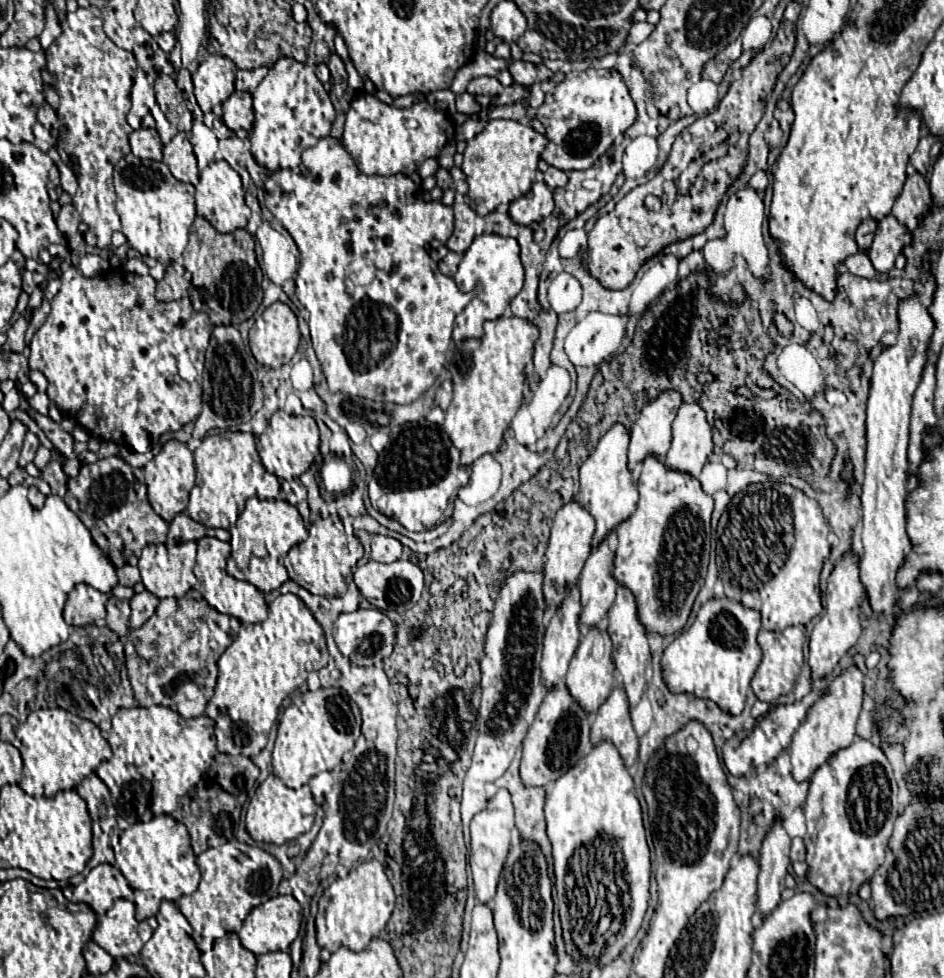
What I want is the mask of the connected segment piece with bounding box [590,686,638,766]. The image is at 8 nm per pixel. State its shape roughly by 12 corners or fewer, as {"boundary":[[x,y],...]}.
{"boundary":[[616,686],[592,720],[592,744],[610,740],[626,766],[638,736],[630,702]]}

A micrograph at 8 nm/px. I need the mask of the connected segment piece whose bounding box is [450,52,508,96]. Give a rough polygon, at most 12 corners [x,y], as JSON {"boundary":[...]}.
{"boundary":[[478,52],[450,86],[460,96],[472,78],[508,70],[508,60]]}

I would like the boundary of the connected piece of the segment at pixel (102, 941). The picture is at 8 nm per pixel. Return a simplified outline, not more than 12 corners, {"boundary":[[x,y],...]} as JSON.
{"boundary":[[114,902],[92,932],[114,958],[138,956],[150,936],[134,902]]}

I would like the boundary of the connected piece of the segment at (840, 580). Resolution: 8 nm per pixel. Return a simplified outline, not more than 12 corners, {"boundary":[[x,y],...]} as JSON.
{"boundary":[[852,552],[830,574],[812,630],[812,684],[860,638],[864,586]]}

